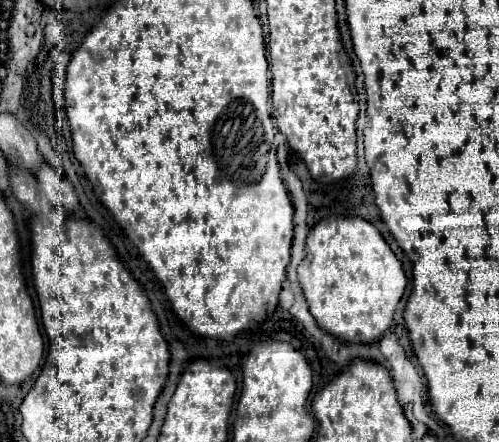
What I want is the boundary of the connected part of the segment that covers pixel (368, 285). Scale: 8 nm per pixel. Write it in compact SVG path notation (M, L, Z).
M329 217L319 221L307 237L305 257L297 267L297 275L317 325L329 335L351 343L375 343L387 333L407 285L407 277L391 247L381 233L361 217Z

